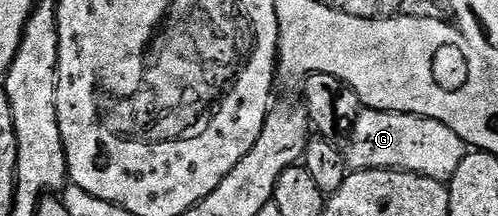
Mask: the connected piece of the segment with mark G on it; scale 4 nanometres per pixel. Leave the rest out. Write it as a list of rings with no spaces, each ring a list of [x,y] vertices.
[[[366,108],[357,117],[347,144],[349,149],[344,150],[345,164],[350,170],[402,169],[444,182],[453,177],[456,168],[469,152],[465,141],[451,127],[438,120],[410,113],[381,112]]]

